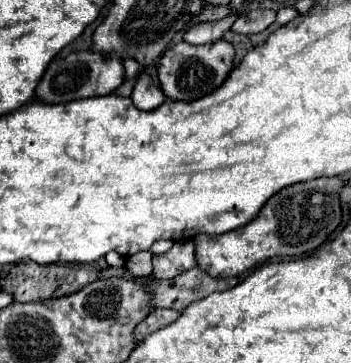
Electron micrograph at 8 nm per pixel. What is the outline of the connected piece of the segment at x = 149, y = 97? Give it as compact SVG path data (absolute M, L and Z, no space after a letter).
M141 73L137 85L135 85L133 93L131 93L131 101L141 111L153 111L165 101L165 95L163 95L163 91L159 91L157 85L153 85L149 75Z

